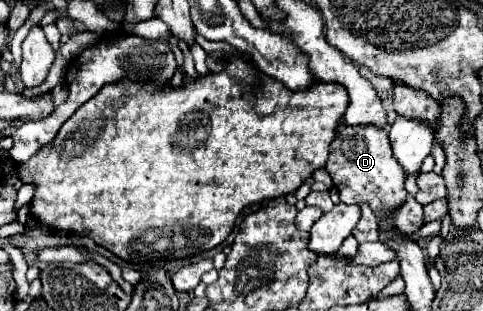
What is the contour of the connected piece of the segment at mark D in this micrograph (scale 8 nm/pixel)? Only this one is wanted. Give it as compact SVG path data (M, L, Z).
M346 126L344 130L340 130L332 142L326 170L332 176L332 182L340 194L340 202L368 204L374 210L376 218L390 220L392 214L406 202L406 176L398 160L392 156L388 134L384 130L368 126Z

